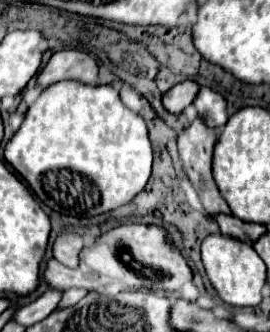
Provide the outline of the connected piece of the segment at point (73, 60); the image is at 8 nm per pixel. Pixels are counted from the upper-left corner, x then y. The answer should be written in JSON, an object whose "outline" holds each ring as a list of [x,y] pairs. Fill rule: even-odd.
{"outline":[[[67,49],[67,51],[53,53],[53,57],[49,59],[49,63],[39,75],[39,83],[43,87],[49,87],[63,79],[77,79],[93,85],[97,83],[97,73],[99,73],[97,61],[91,55],[77,49]],[[93,71],[95,71],[95,77],[93,77]]]}

